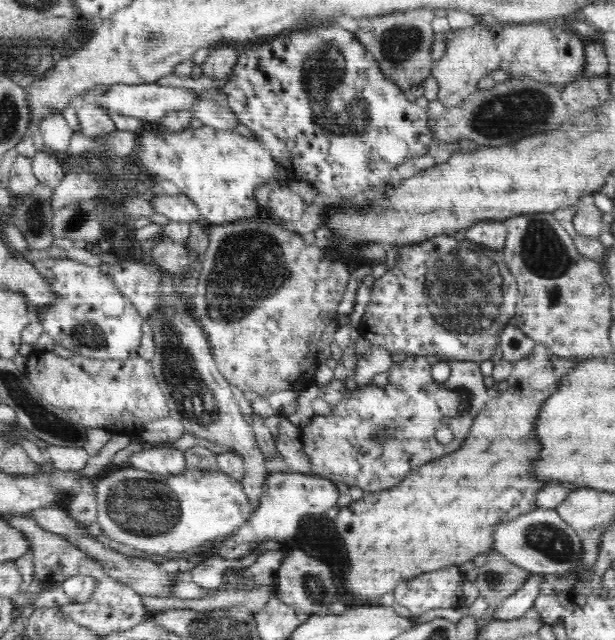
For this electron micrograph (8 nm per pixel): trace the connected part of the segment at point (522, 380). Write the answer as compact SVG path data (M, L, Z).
M534 344L528 357L513 363L511 374L507 377L508 391L493 393L480 415L474 419L460 451L417 467L396 487L366 492L363 498L340 507L333 522L344 540L350 561L348 573L345 573L346 581L343 582L346 590L342 592L349 592L360 600L381 600L380 595L394 592L403 581L440 568L460 566L466 561L473 561L480 553L489 553L498 523L512 521L519 515L534 511L537 508L536 493L544 487L542 481L534 479L530 467L532 461L540 457L540 443L534 433L536 417L542 401L558 391L560 379L572 371L580 360L556 356L544 344Z

